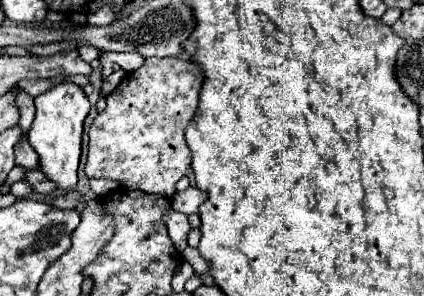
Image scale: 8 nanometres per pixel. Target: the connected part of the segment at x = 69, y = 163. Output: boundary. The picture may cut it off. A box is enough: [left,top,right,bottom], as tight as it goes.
[28,84,90,190]

